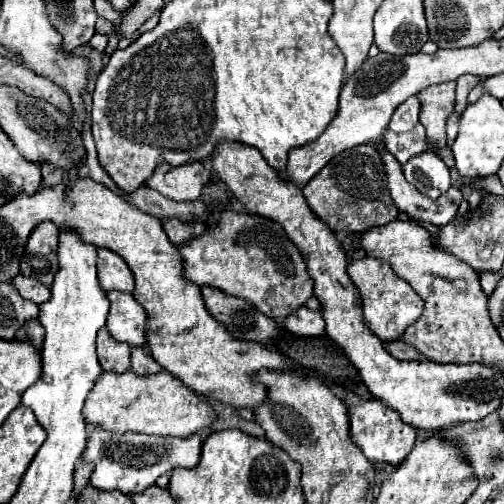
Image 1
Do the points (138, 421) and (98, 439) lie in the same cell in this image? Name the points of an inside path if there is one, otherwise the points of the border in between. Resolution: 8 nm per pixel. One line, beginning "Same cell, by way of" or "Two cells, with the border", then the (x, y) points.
Two cells, with the border (89, 429), (101, 428), (105, 431), (110, 431), (116, 434), (125, 434), (128, 432), (133, 432), (163, 437), (186, 437), (197, 433)

